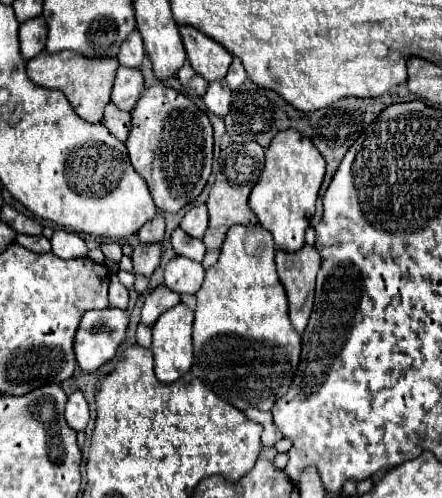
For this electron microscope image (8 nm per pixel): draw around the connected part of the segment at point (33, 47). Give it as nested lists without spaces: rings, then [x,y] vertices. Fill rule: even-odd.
[[[36,17],[36,19],[26,21],[26,23],[20,25],[20,31],[18,31],[20,53],[22,53],[22,57],[26,61],[32,59],[32,57],[36,57],[44,49],[46,35],[48,35],[48,29],[46,29],[42,17]]]

